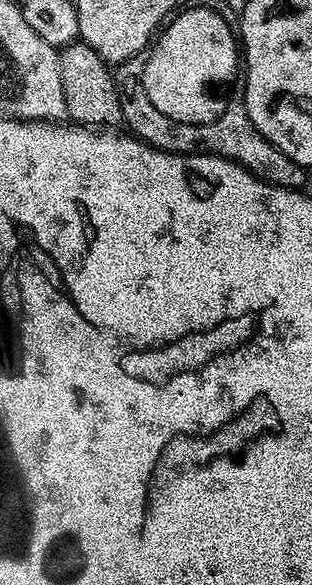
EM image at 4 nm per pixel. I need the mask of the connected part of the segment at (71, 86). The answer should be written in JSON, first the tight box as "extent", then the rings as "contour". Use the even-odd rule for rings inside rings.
{"extent":[59,41,122,129],"contour":[[[74,41],[60,48],[59,73],[63,77],[63,97],[68,118],[74,124],[94,129],[113,129],[122,122],[117,80],[110,64],[86,43]]]}

